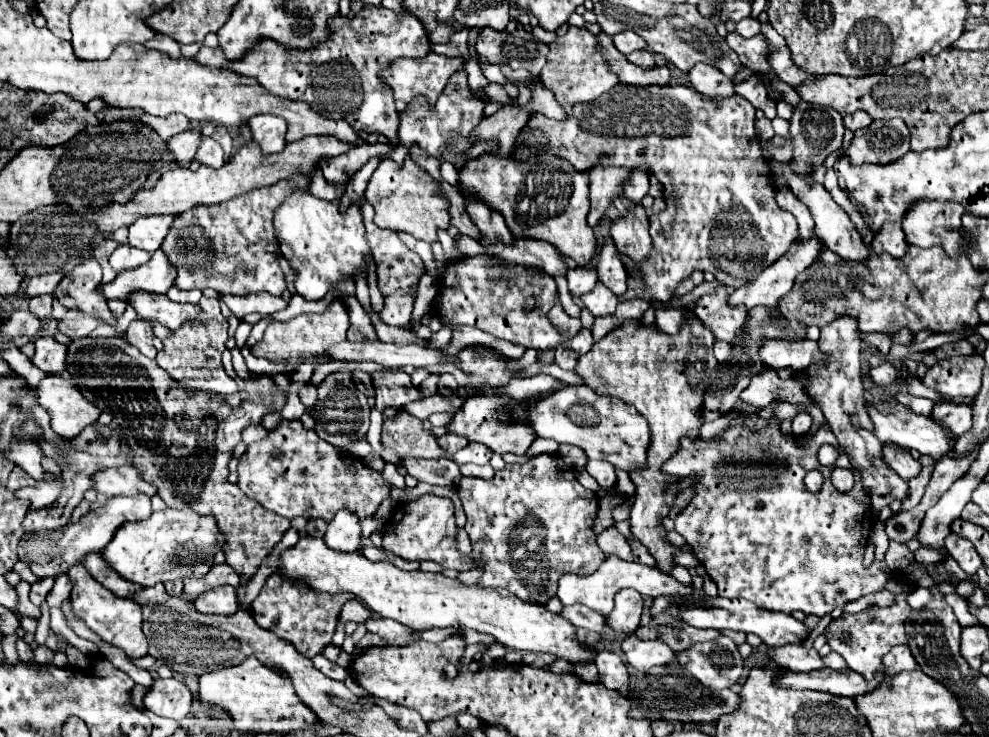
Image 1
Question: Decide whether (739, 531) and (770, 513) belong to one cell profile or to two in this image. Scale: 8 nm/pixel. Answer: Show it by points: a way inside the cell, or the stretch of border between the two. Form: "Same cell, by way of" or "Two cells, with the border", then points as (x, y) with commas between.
Same cell, by way of (760, 527)

